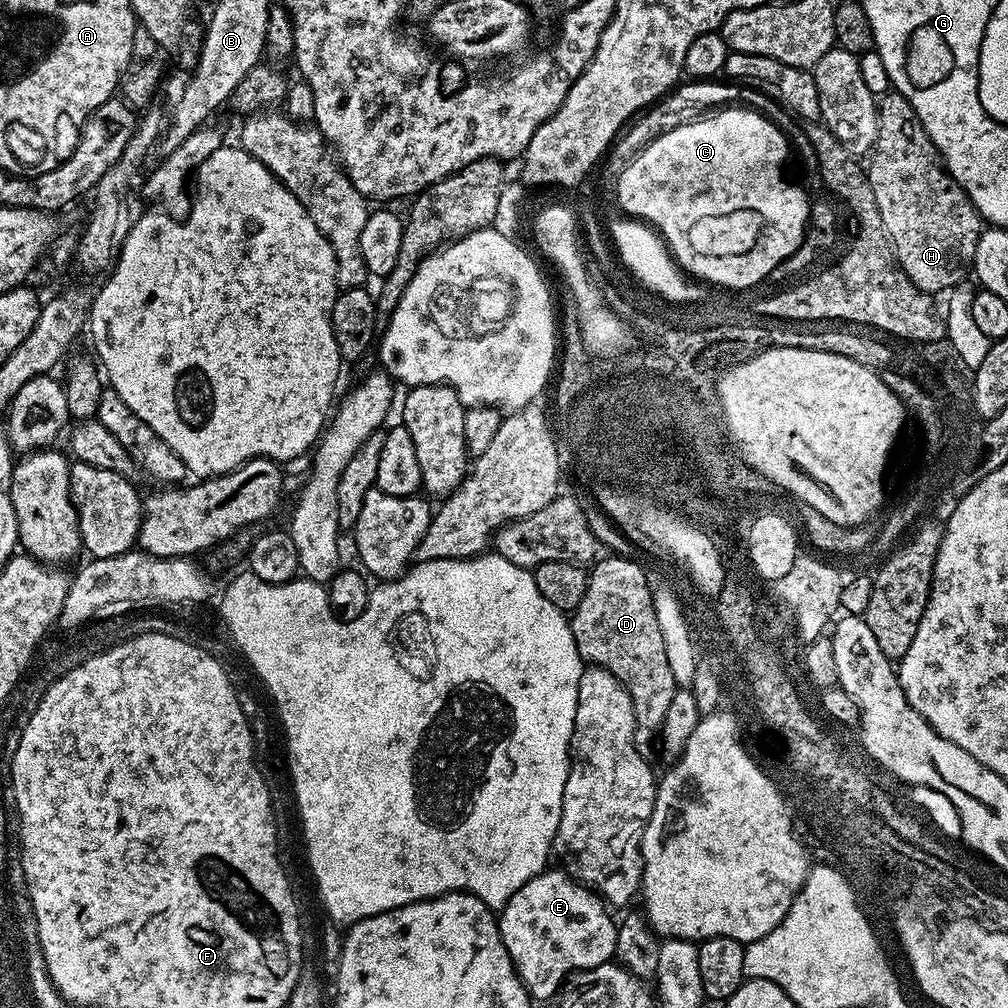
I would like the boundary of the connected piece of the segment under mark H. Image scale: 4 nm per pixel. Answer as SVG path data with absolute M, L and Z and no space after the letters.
M889 90L878 100L878 134L872 143L872 150L866 161L866 173L873 187L878 213L882 216L882 226L887 232L891 249L895 252L899 268L926 293L947 293L955 289L964 275L969 275L973 267L978 238L982 231L982 221L978 210L970 202L966 190L944 167L930 134L922 126L918 114L910 102L895 90Z

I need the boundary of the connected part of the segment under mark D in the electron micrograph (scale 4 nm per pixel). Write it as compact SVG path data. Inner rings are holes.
M608 556L597 559L588 572L588 585L582 602L570 614L574 646L578 646L578 654L585 665L605 668L618 678L618 682L630 694L634 706L634 746L638 746L638 754L647 761L661 747L660 728L664 725L666 710L674 699L678 687L674 674L670 670L670 662L666 659L666 642L662 642L662 630L658 628L658 618L652 605L653 589L648 588L648 576L632 560L624 556Z

